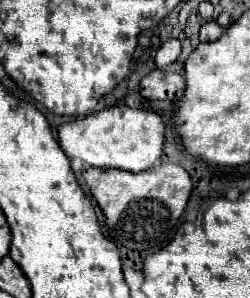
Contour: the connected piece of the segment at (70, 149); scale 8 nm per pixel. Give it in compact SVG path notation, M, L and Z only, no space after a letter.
M119 105L91 113L73 123L63 123L59 127L59 143L67 157L79 157L91 167L115 167L131 173L141 173L151 169L163 155L165 121L153 111Z

